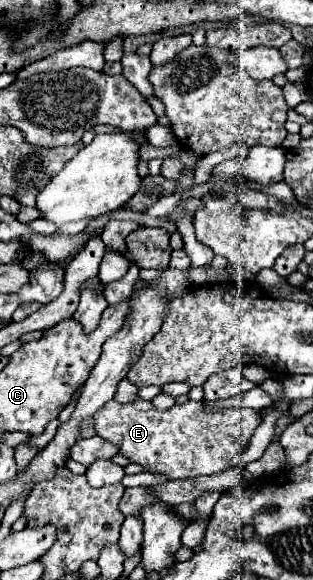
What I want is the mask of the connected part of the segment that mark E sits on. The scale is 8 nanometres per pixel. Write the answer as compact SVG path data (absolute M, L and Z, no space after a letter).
M116 400L106 402L96 414L96 432L100 438L120 446L130 462L140 464L144 472L162 474L166 480L210 476L224 472L230 460L238 456L250 442L256 426L260 424L258 410L232 408L214 412L204 402L186 402L172 406L170 410L156 410L152 402L136 400L130 404L118 404Z

